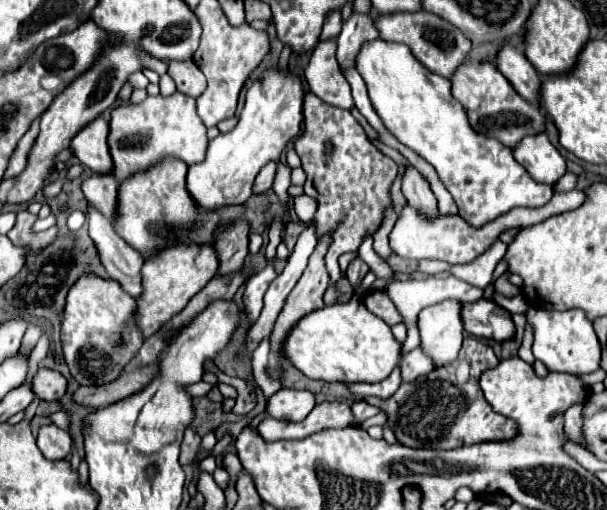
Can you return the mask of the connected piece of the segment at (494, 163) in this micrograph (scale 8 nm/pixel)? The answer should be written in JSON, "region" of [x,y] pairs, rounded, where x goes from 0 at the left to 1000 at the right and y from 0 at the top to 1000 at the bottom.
{"region":[[[629,76],[610,80],[610,84],[603,84],[603,92],[596,92],[586,135],[600,151],[600,159],[606,167],[610,198],[613,198],[619,222],[626,225],[626,233],[633,237],[633,245],[639,249],[639,257],[662,284],[675,288],[692,308],[699,308],[708,324],[715,324],[725,355],[731,359],[731,367],[741,375],[741,382],[748,386],[748,394],[755,402],[755,422],[761,429],[768,429],[778,445],[794,445],[794,441],[814,433],[817,425],[837,418],[847,406],[893,406],[909,390],[909,382],[913,382],[909,363],[880,355],[863,335],[863,327],[843,308],[843,296],[834,284],[820,280],[820,273],[814,273],[814,269],[787,265],[778,253],[768,214],[755,198],[745,194],[741,155],[705,139],[695,124],[689,124],[682,116],[679,100],[669,88],[636,84]]]}

